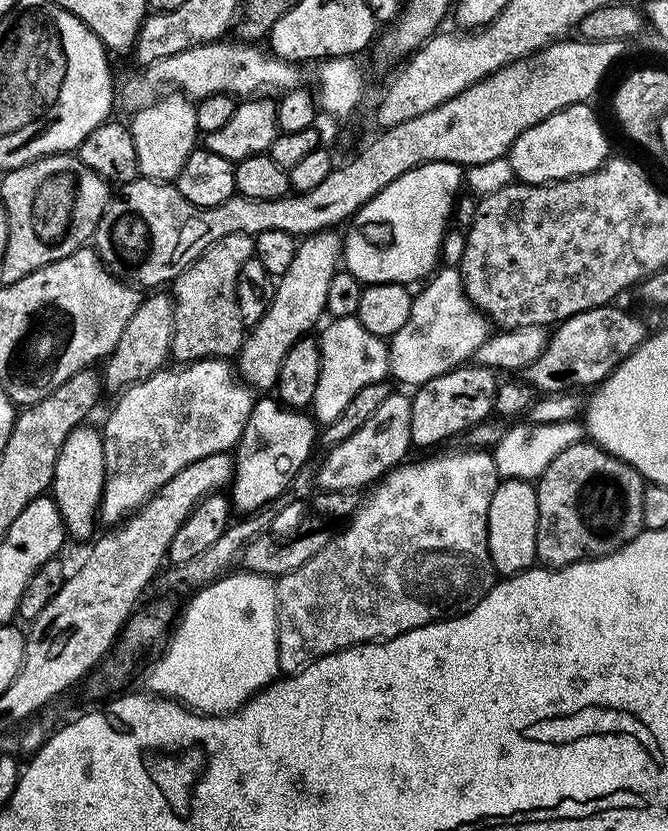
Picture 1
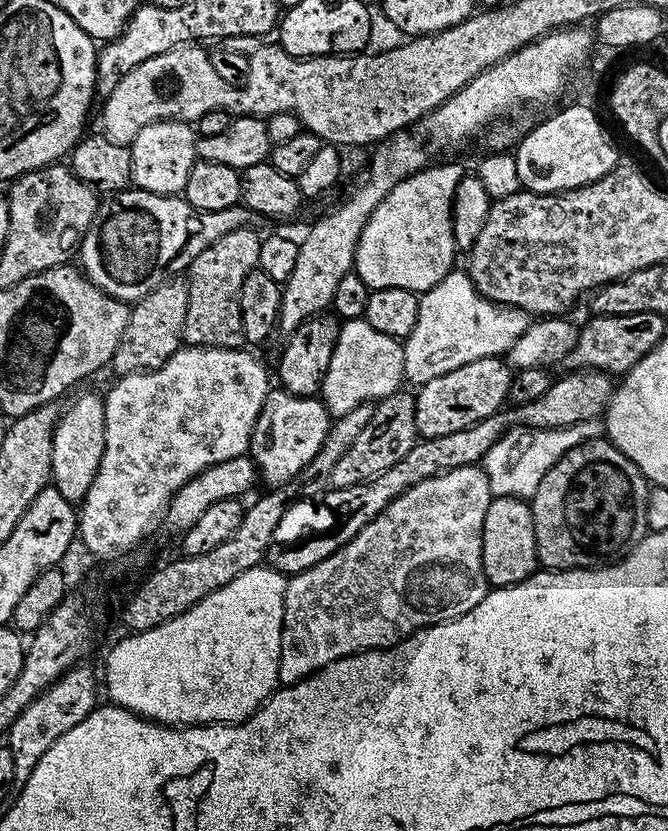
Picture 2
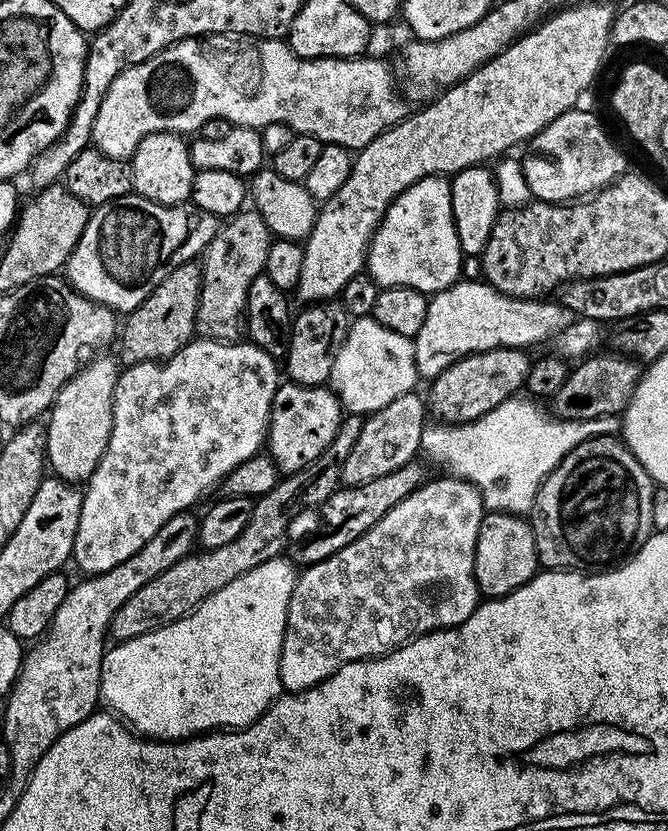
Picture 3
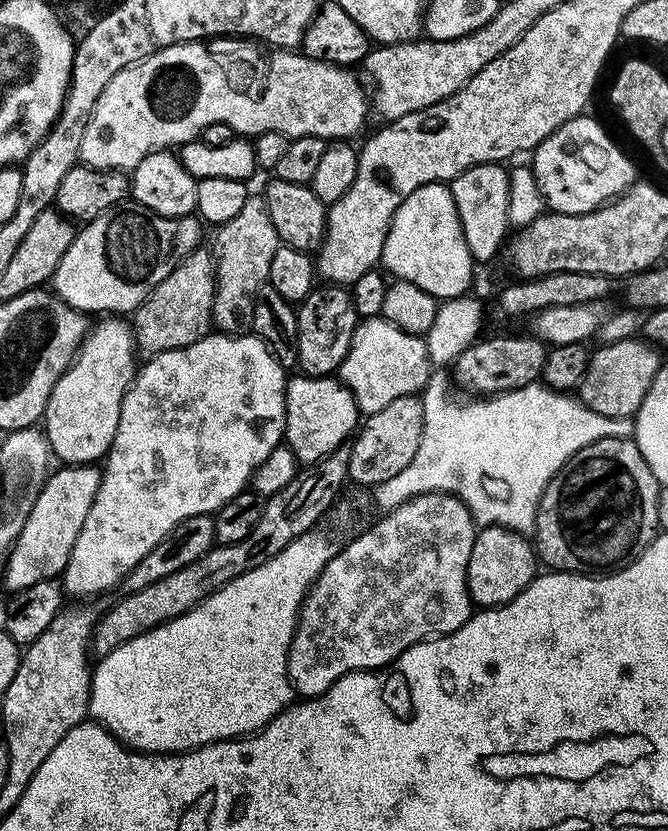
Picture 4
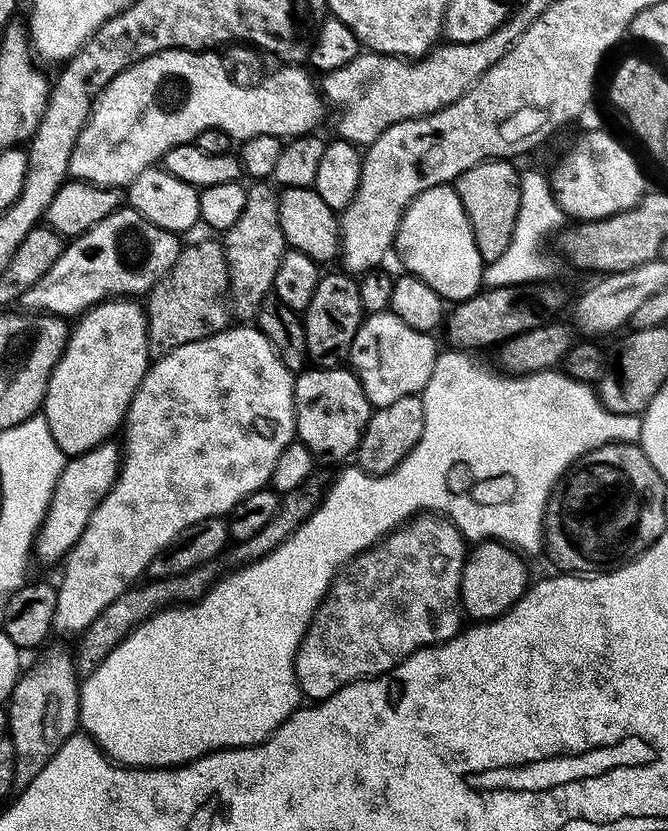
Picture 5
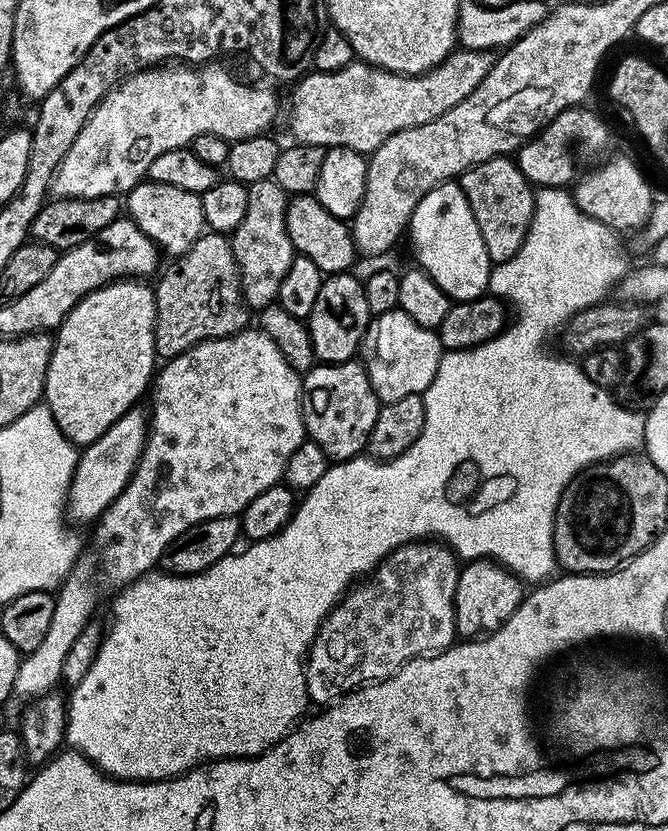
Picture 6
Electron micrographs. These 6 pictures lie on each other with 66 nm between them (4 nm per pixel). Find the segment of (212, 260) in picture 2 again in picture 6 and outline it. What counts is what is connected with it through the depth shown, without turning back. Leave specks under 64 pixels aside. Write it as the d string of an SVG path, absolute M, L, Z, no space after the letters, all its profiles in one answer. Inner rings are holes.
M272 179L249 184L246 218L230 234L236 265L240 268L240 289L249 309L259 310L275 301L280 280L286 278L290 262L298 255L286 226L289 199L288 193Z

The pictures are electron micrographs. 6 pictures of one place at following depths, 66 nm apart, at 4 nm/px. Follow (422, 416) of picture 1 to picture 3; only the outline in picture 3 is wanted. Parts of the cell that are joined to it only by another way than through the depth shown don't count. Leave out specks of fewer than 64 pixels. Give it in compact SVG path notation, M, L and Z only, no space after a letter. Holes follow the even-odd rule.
M495 348L475 352L454 362L442 374L431 377L426 391L426 408L445 424L473 424L478 418L490 414L502 402L513 399L516 391L524 388L532 365L529 353L522 348Z

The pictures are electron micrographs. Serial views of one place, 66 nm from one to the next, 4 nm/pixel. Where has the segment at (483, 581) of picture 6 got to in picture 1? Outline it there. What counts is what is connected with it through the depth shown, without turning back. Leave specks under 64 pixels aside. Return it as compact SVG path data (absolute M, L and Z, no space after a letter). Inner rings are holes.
M501 479L494 490L494 498L490 498L488 511L488 549L493 569L504 578L526 572L537 563L536 550L539 546L535 483L531 480Z

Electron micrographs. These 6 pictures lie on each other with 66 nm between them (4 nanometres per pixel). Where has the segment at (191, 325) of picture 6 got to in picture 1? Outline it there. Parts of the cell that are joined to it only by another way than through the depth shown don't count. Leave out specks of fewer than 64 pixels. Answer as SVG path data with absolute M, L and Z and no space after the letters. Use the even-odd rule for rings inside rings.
M156 290L145 295L138 310L134 310L130 323L122 330L118 346L106 357L102 364L102 384L112 394L119 394L131 384L150 378L169 363L174 332L174 300L167 291Z

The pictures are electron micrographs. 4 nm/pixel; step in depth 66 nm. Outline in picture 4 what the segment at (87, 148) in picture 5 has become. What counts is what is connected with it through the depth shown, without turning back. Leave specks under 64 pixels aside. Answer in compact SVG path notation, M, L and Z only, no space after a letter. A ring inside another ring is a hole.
M181 44L166 46L145 60L123 68L106 82L102 94L98 94L98 102L94 102L86 130L82 130L79 163L107 172L127 173L136 168L146 154L188 144L197 139L206 126L214 126L214 122L226 122L233 133L244 138L255 138L263 132L277 132L289 138L317 136L325 142L356 138L352 136L363 130L368 112L370 116L370 96L366 88L364 92L359 78L352 72L355 71L351 67L311 60L296 50L276 50L276 64L272 64L272 84L268 84L268 96L252 104L252 100L244 100L244 96L236 96L236 92L229 90L224 84L224 76L220 76L220 68L216 68L216 64L212 64L212 60L200 52L200 48L184 48Z

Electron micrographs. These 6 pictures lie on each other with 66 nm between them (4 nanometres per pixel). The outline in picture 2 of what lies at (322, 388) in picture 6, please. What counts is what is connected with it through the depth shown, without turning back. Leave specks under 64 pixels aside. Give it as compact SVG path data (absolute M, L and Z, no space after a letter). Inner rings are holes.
M279 386L273 387L262 402L258 422L254 422L252 437L248 443L247 455L256 463L261 481L268 483L269 489L280 488L294 479L318 454L330 427L328 408L316 396L295 396Z

